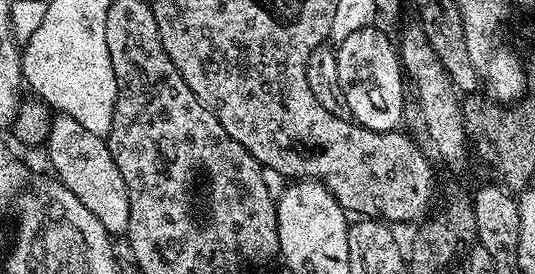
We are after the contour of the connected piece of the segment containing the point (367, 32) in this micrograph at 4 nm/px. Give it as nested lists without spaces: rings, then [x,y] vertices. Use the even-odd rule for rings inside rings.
[[[373,24],[358,28],[358,32],[346,36],[335,47],[338,84],[351,121],[371,130],[395,130],[404,118],[406,75],[400,65],[397,43],[393,39],[391,42],[378,27]]]

